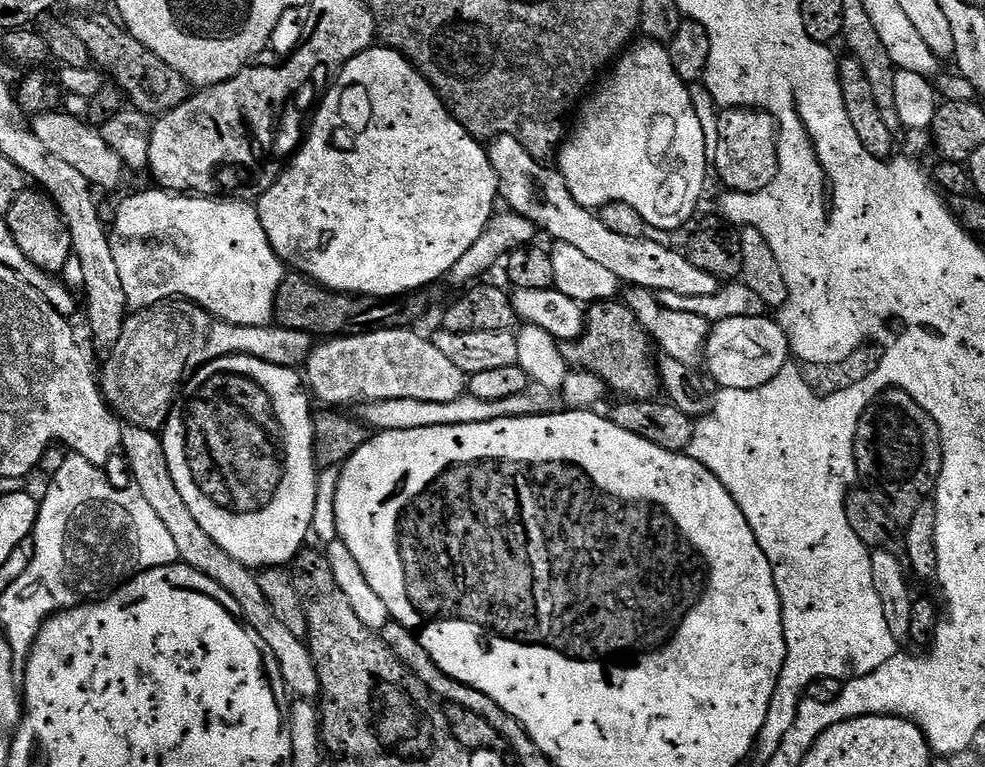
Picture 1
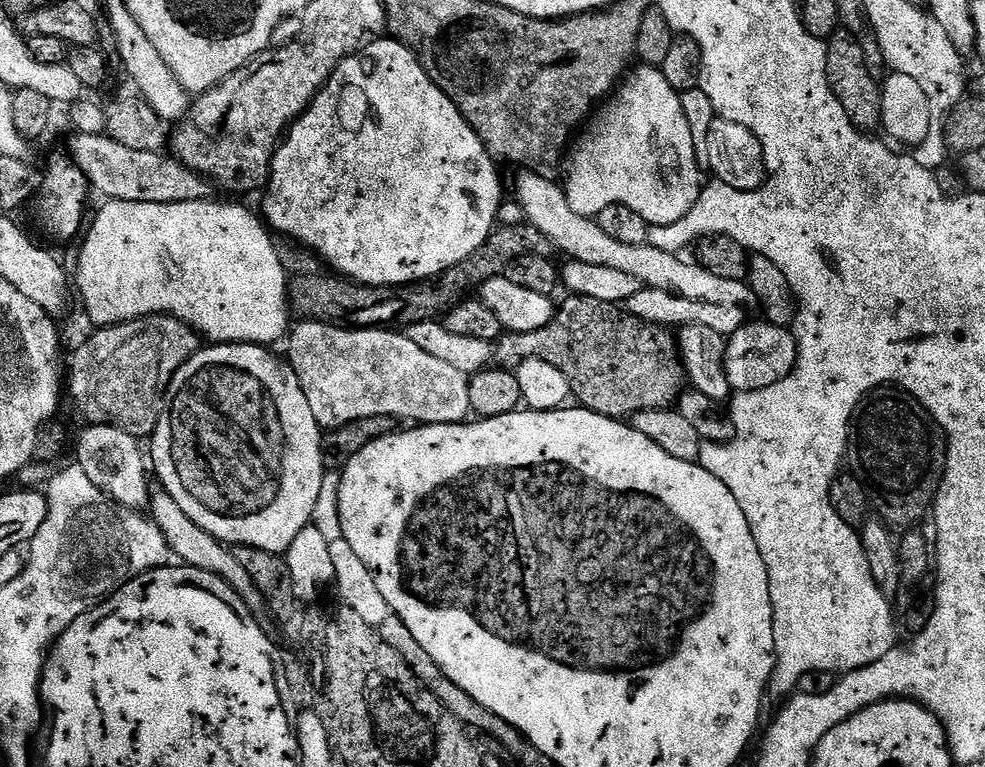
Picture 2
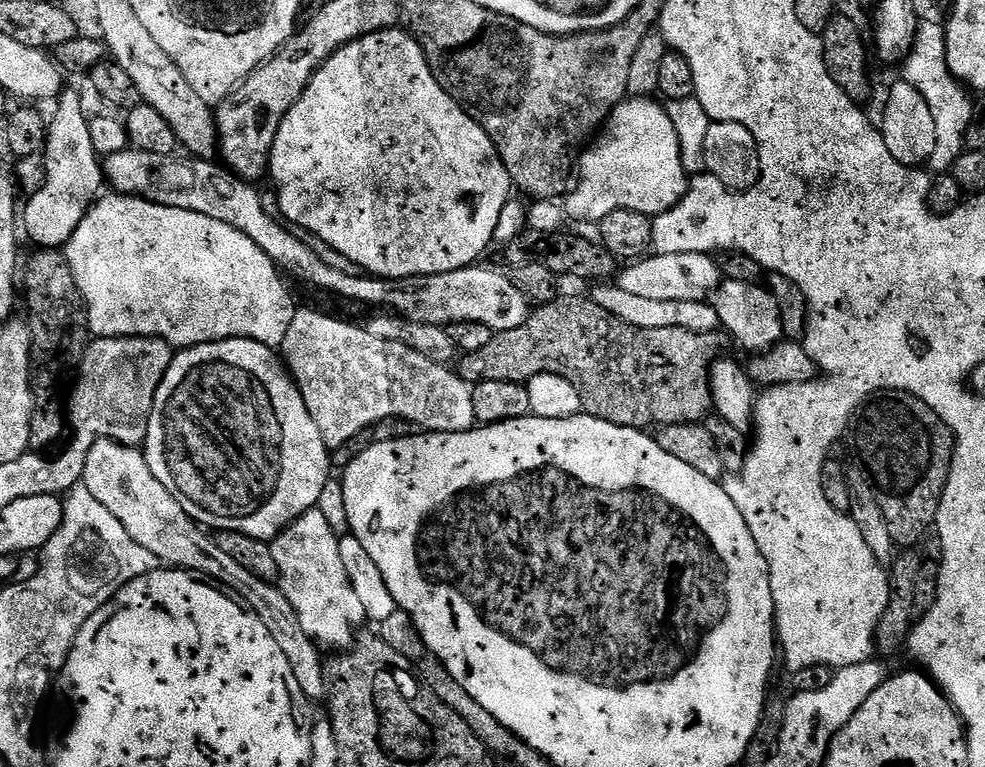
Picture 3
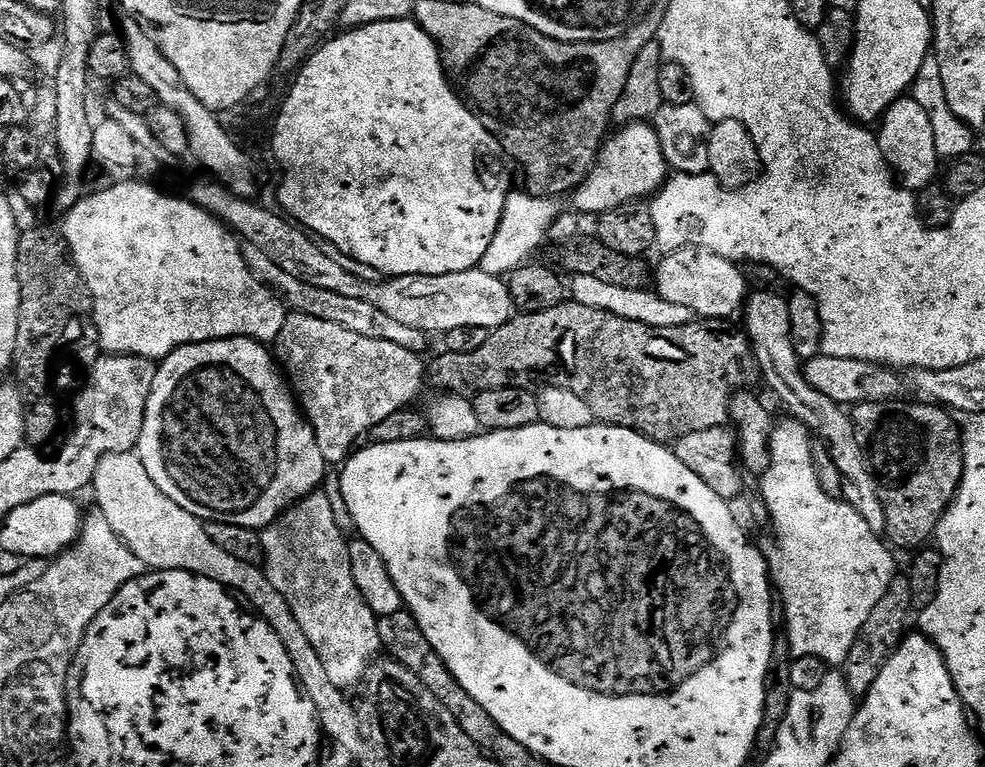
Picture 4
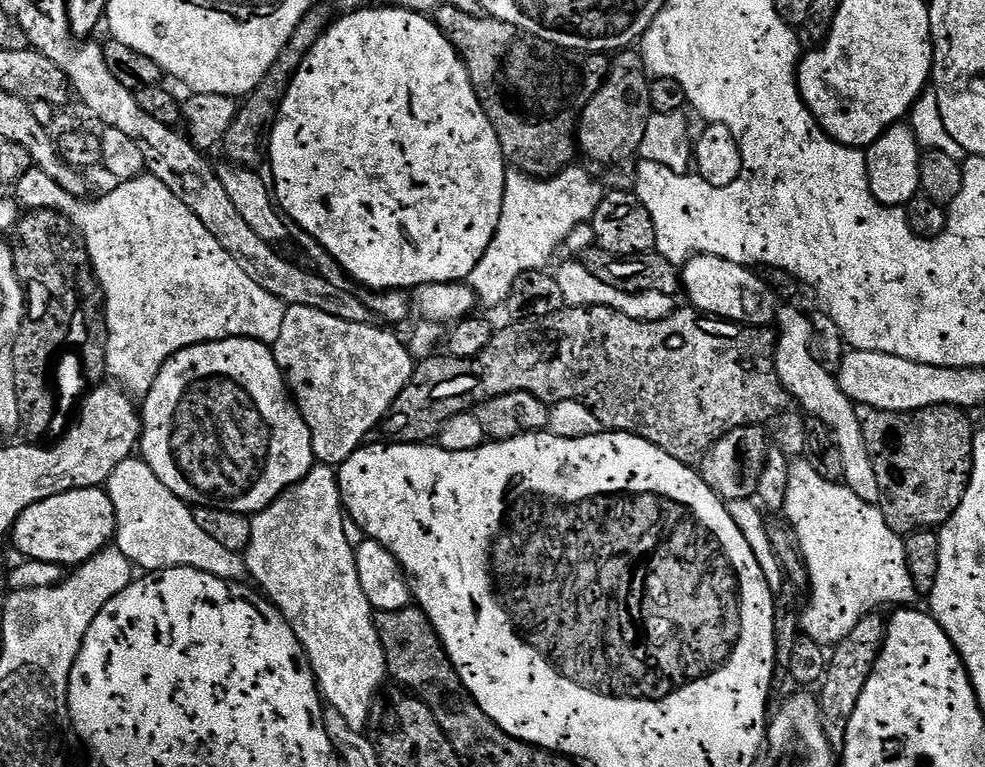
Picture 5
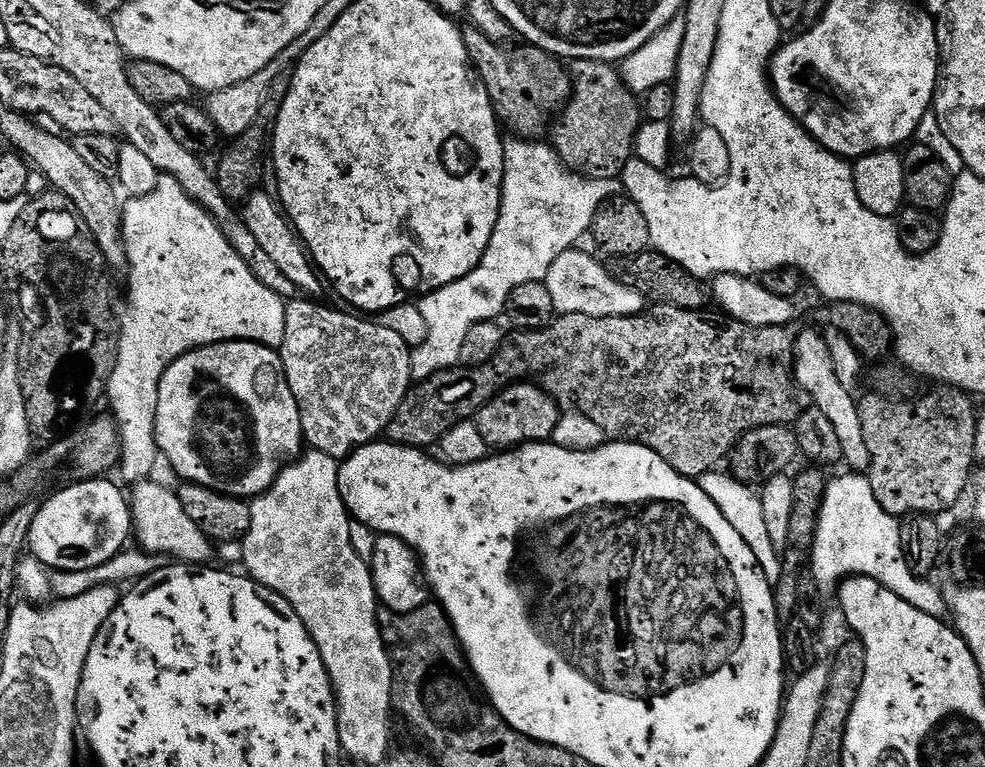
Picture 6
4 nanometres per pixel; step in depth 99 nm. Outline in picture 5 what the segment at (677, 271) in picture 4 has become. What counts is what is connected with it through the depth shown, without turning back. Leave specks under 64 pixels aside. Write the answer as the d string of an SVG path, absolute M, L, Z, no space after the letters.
M693 254L682 265L682 292L688 295L687 303L697 312L703 312L713 318L730 320L734 324L763 328L775 321L778 297L770 285L765 282L763 275L755 276L752 272L755 271L751 267L735 264L726 258Z

